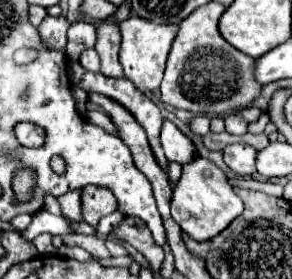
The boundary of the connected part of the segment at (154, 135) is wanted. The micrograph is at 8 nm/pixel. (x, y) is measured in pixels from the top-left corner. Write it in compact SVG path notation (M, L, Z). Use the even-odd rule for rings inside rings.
M86 73L84 81L80 83L80 87L84 91L98 91L102 95L108 95L112 99L116 99L118 103L122 103L134 117L136 121L144 127L146 135L148 135L148 143L150 149L158 161L158 165L168 171L168 159L164 157L164 151L160 149L160 125L162 125L162 115L158 105L148 99L144 93L140 93L132 81L128 81L126 77L104 77L102 73Z

